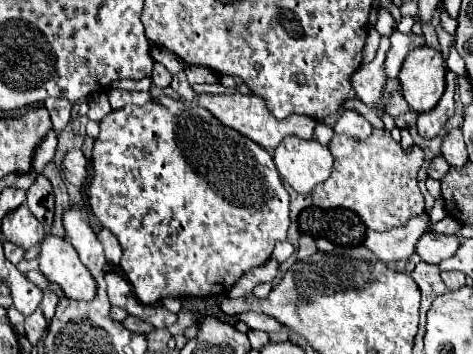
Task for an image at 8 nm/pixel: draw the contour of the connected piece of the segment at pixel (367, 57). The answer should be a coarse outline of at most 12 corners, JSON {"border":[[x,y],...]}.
{"border":[[375,28],[368,31],[362,63],[375,58],[381,35]]}

